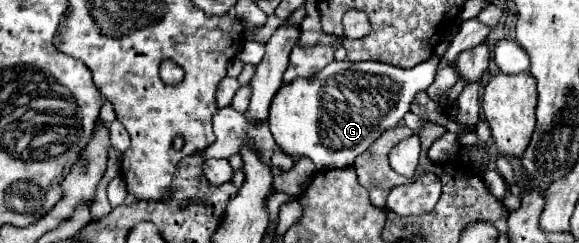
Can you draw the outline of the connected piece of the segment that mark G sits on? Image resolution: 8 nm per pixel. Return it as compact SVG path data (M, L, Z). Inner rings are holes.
M432 56L406 70L382 62L334 60L312 78L296 78L284 84L272 100L268 124L274 140L288 156L308 156L318 170L348 168L382 132L398 126L414 96L434 82L438 62ZM376 100L382 104L378 106Z

